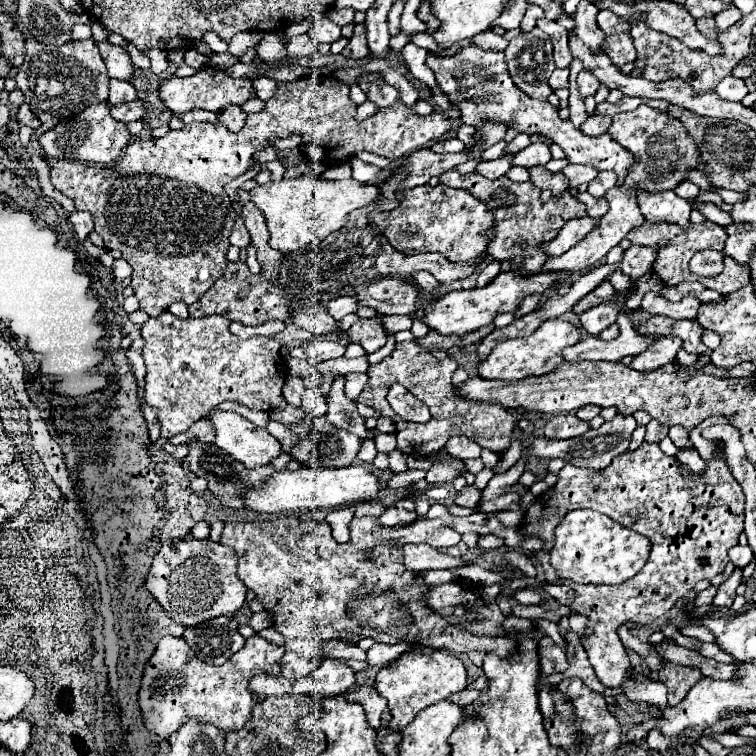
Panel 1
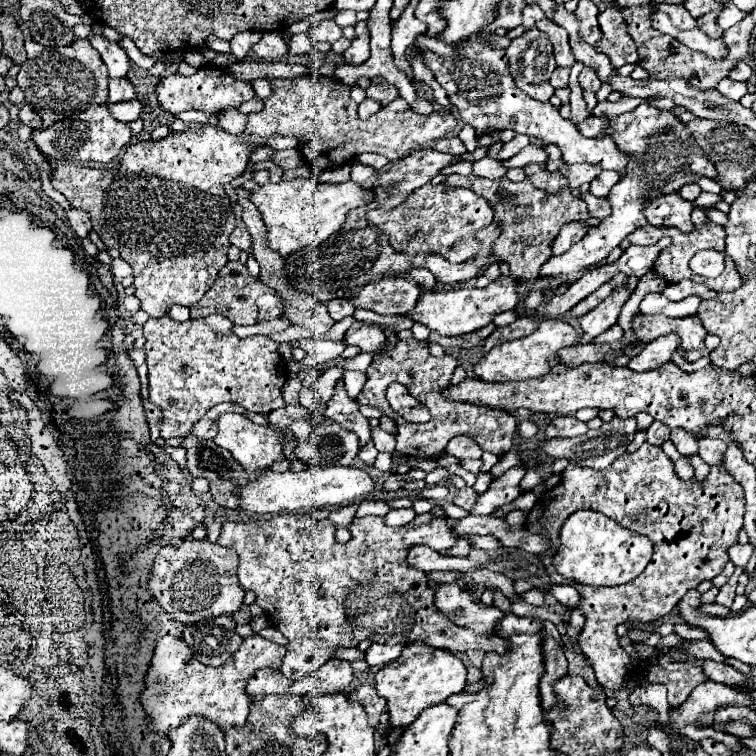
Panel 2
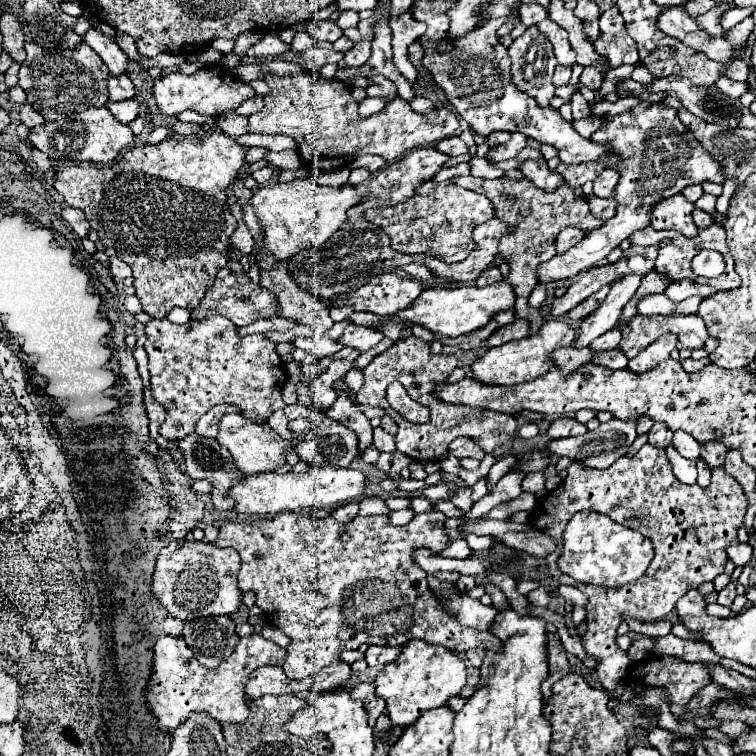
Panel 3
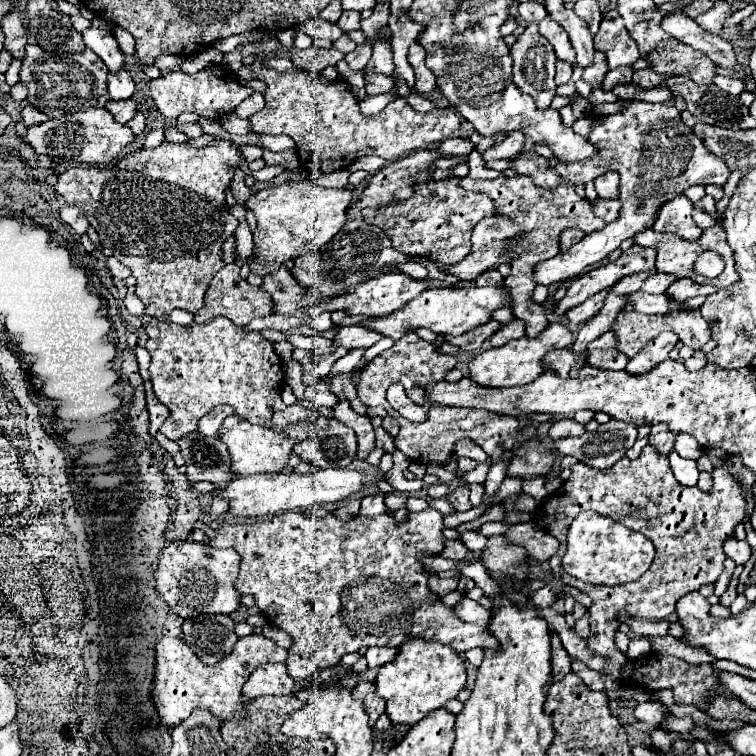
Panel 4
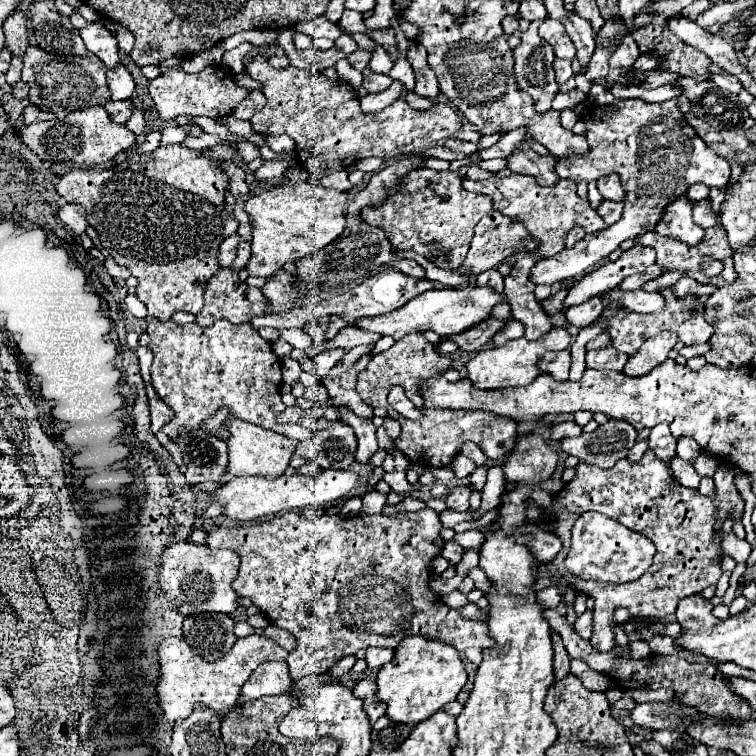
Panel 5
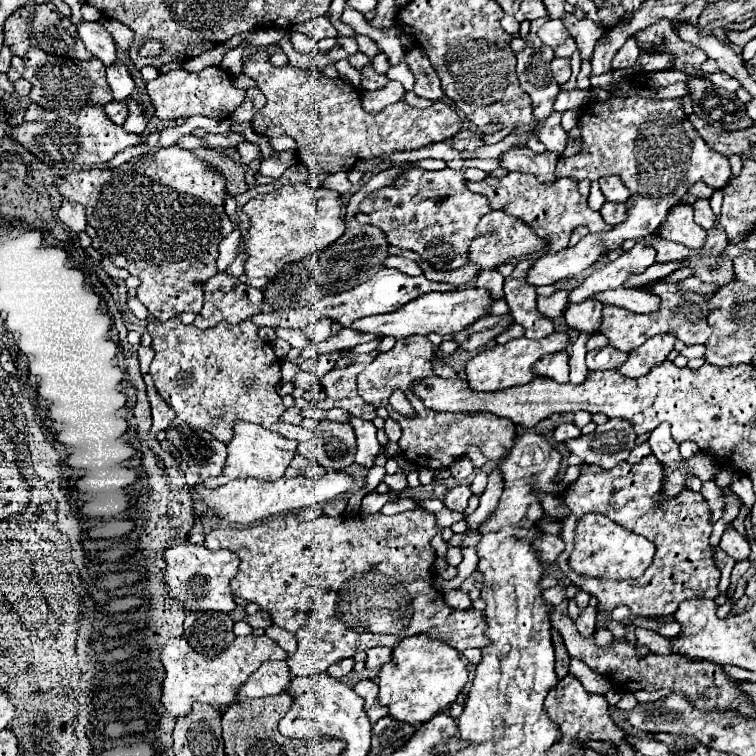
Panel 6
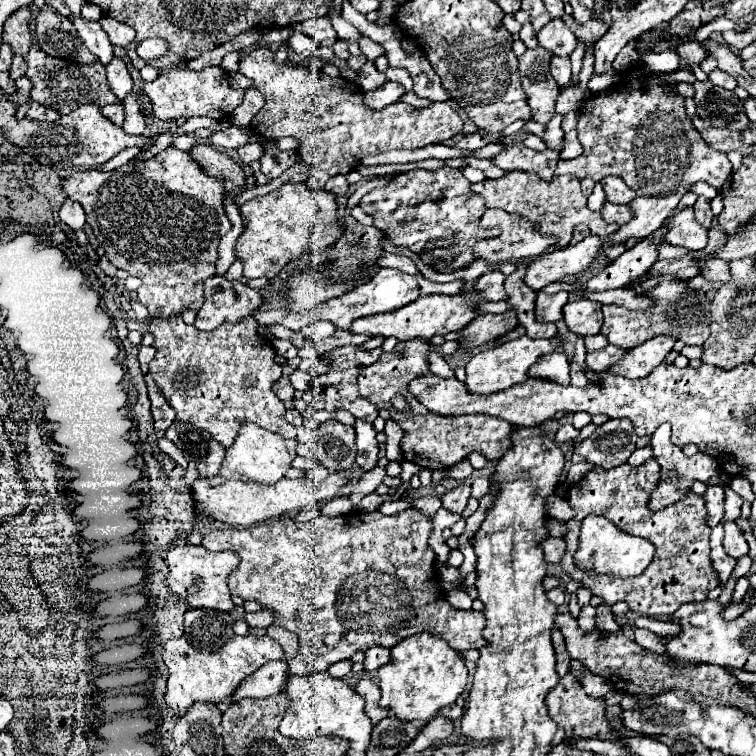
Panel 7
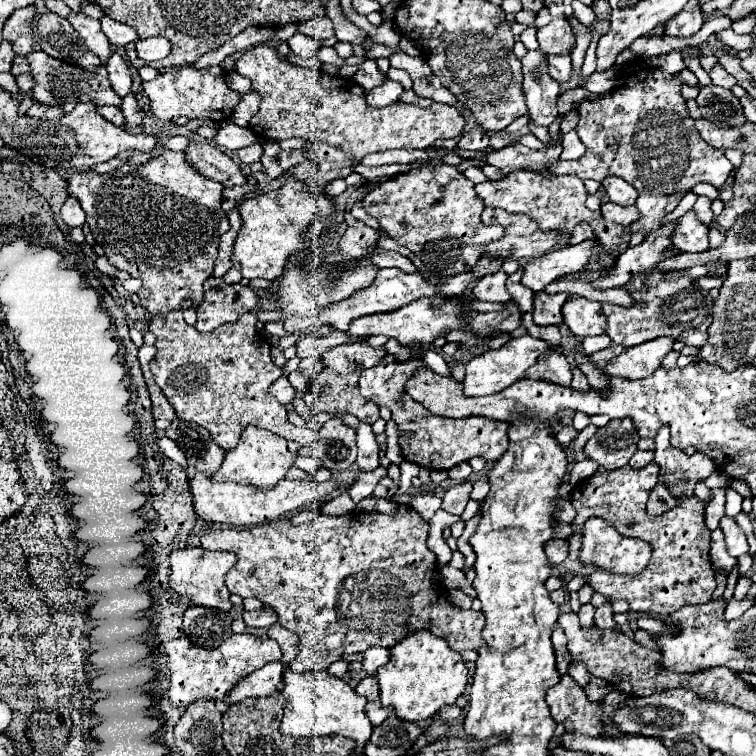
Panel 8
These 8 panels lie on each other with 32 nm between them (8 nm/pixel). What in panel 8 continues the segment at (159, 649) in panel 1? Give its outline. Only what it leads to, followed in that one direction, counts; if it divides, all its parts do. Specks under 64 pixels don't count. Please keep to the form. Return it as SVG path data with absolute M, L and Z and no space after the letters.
M232 634L218 648L198 648L186 636L170 640L166 644L166 658L170 668L170 688L168 700L178 710L186 710L196 700L224 700L230 690L248 674L262 668L268 662L280 660L282 650L276 640L260 638L252 634Z

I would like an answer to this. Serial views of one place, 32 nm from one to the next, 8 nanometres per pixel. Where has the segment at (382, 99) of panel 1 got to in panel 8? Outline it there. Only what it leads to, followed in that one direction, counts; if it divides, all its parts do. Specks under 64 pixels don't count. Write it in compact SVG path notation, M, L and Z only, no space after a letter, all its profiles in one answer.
M366 60L356 72L356 84L360 84L366 92L380 86L384 80L386 80L386 76L376 68L374 60Z

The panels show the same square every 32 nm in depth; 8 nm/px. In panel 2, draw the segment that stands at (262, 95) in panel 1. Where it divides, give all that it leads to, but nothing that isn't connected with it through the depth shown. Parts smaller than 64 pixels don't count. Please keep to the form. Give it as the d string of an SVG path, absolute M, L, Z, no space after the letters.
M260 78L260 80L252 80L252 86L254 86L254 92L258 98L266 100L272 92L272 82L268 78Z

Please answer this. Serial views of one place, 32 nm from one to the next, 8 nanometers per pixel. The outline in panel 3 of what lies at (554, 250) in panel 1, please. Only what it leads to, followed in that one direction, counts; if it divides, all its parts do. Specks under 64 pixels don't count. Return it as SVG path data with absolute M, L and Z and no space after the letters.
M576 226L562 228L562 232L556 238L556 254L564 254L570 246L574 246L578 240L582 240L584 234L586 232L582 228L576 228Z

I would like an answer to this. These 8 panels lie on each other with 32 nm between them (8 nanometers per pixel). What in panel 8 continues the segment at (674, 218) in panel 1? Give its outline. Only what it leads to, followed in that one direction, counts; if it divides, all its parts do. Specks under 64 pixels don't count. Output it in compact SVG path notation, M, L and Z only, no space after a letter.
M690 210L676 220L676 232L672 232L672 246L684 252L704 252L708 250L708 226L698 222L696 214Z

